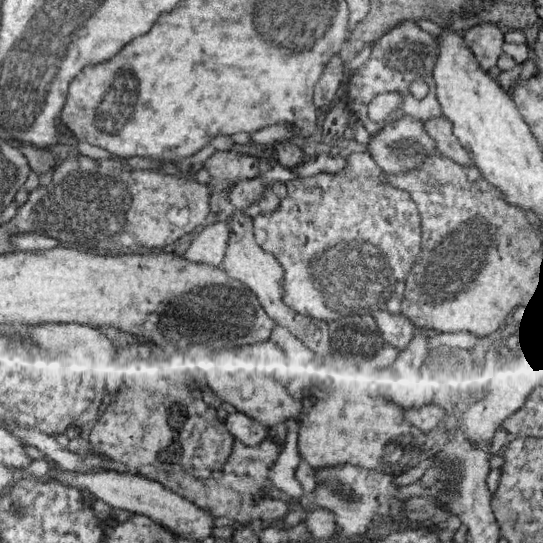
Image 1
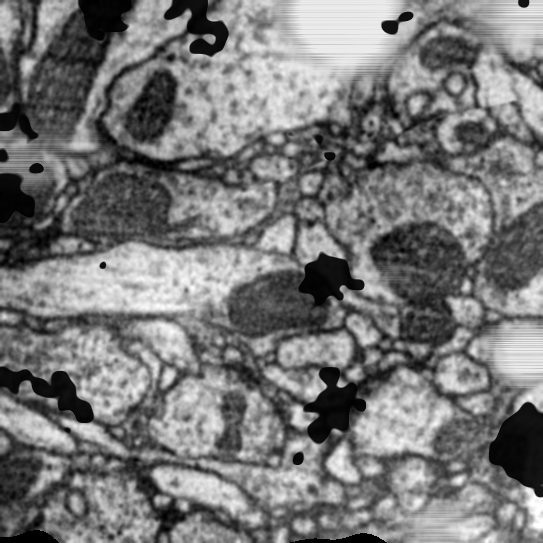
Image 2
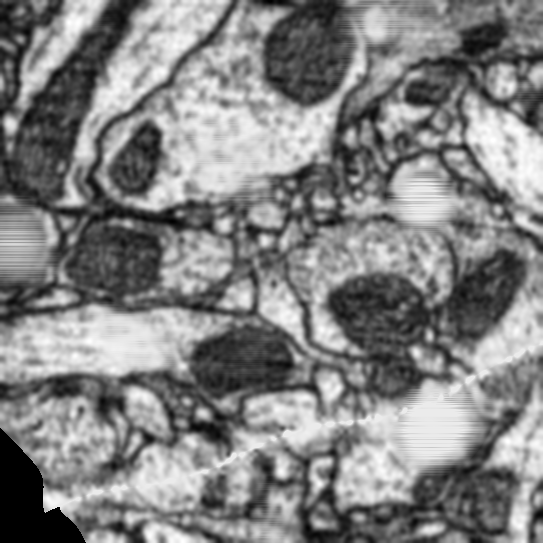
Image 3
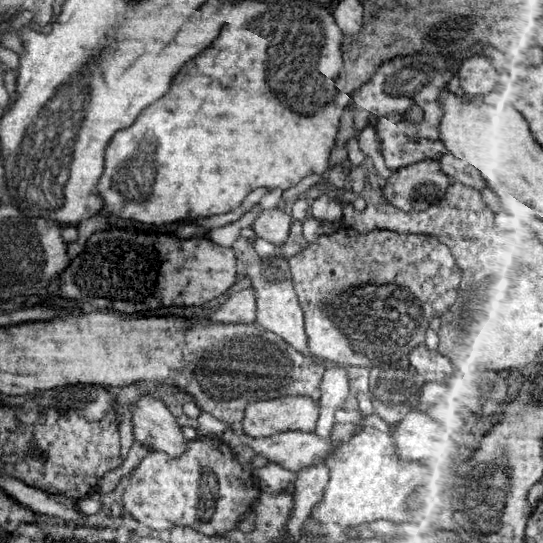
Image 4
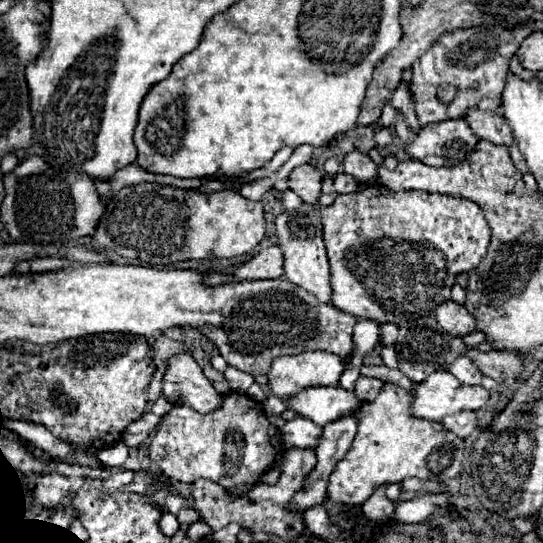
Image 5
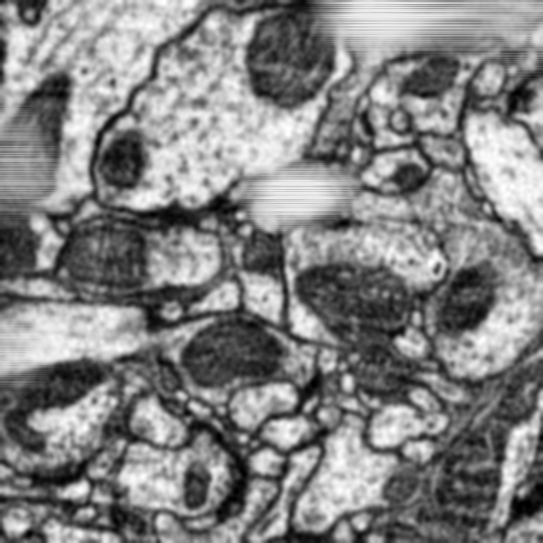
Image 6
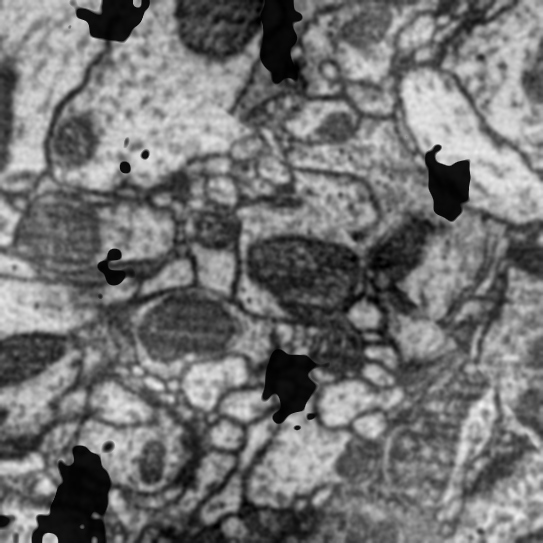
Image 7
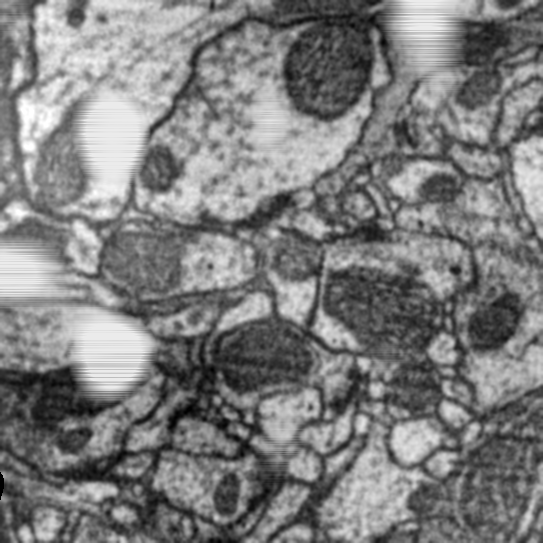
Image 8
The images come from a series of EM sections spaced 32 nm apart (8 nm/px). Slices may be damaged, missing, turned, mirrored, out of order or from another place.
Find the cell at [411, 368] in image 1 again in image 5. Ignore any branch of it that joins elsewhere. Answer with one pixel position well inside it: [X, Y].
[464, 369]

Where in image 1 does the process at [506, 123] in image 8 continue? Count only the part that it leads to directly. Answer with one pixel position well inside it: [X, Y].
[485, 41]

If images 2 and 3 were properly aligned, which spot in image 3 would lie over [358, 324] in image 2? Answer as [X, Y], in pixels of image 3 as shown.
[324, 379]

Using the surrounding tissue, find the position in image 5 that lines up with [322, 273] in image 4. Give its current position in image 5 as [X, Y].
[352, 229]

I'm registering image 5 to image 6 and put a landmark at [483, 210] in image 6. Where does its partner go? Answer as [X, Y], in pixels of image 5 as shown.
[525, 184]

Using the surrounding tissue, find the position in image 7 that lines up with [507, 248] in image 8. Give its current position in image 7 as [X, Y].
[402, 185]

